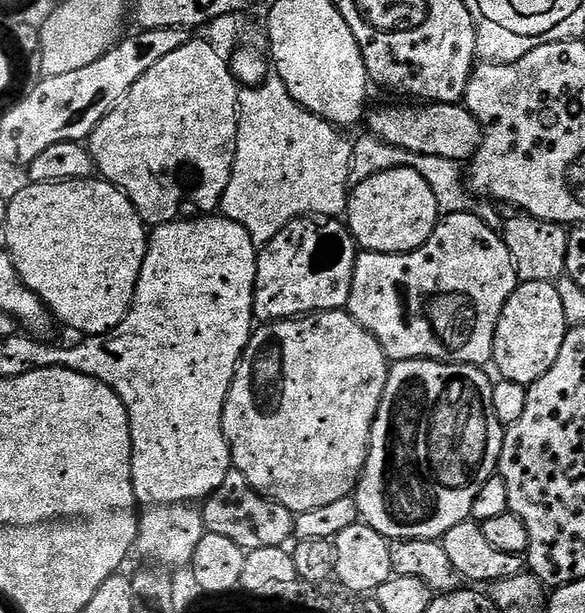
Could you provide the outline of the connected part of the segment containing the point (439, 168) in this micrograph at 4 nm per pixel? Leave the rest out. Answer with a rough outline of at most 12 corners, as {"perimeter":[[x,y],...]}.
{"perimeter":[[377,136],[352,140],[349,185],[407,166],[441,213],[473,211],[461,165]]}

